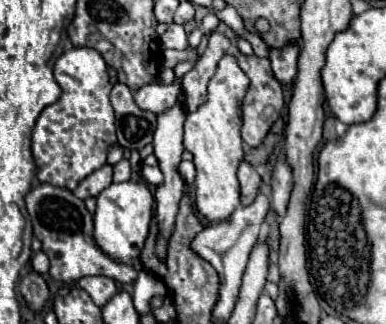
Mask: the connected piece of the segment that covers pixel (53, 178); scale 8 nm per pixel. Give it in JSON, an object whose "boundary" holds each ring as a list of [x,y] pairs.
{"boundary":[[[87,47],[65,51],[57,59],[53,75],[63,93],[37,117],[31,149],[37,165],[37,179],[73,191],[81,179],[105,165],[107,149],[117,145],[115,115],[109,103],[111,83],[101,53]]]}

